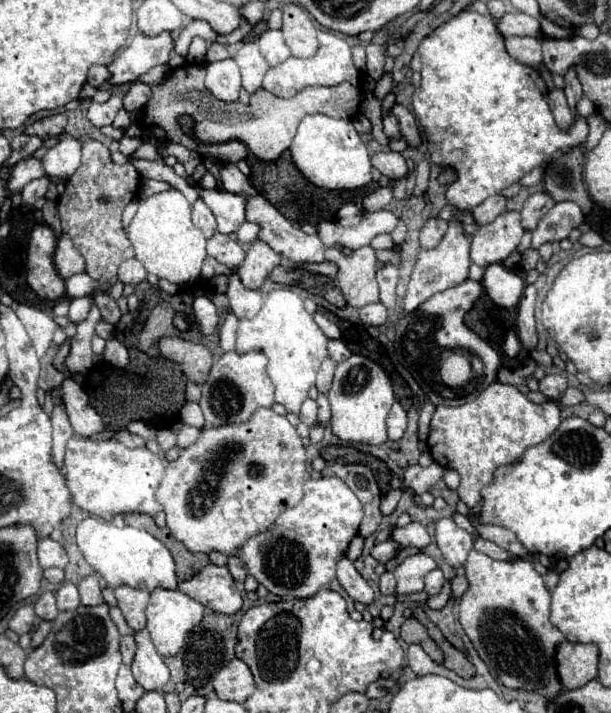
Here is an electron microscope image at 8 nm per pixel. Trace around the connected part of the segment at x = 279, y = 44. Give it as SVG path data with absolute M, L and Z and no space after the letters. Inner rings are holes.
M266 31L260 35L258 39L260 45L260 53L264 55L264 59L268 61L270 67L276 67L280 63L284 63L292 53L284 43L282 31Z

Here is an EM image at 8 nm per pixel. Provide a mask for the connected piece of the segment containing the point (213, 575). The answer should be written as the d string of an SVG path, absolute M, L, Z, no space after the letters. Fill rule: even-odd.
M210 563L194 579L180 583L178 589L204 607L210 607L212 611L222 615L234 615L242 609L242 595L236 589L228 567Z

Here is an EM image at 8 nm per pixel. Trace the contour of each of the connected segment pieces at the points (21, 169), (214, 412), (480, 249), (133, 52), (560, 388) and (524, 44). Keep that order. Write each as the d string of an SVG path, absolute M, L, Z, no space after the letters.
M28 157L28 159L22 159L16 167L12 167L12 177L8 179L8 193L16 193L16 191L22 191L24 185L32 179L38 179L38 177L44 177L44 171L42 171L42 163L34 157Z
M236 351L224 353L214 361L208 381L202 385L200 407L206 419L206 427L220 427L228 423L244 423L260 407L272 407L274 385L266 373L266 357L258 351L238 355Z
M506 211L474 233L470 257L480 267L502 263L516 249L522 235L524 229L520 225L520 213Z
M164 31L154 37L138 33L130 47L126 47L110 65L110 81L114 85L124 85L136 81L140 75L150 71L156 65L166 65L174 49L172 33Z
M546 375L542 381L540 381L540 393L546 397L546 399L560 399L566 391L566 379L562 375Z
M506 37L506 51L512 55L514 61L524 63L532 69L542 69L544 59L542 59L542 45L538 39L532 37Z

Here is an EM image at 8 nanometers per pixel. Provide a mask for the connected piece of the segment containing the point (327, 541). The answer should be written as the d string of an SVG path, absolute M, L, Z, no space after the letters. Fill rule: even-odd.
M308 479L302 501L294 509L284 511L274 527L244 543L238 557L246 563L248 573L272 595L284 599L312 597L336 579L336 563L344 557L350 541L358 533L360 521L362 505L342 479Z

